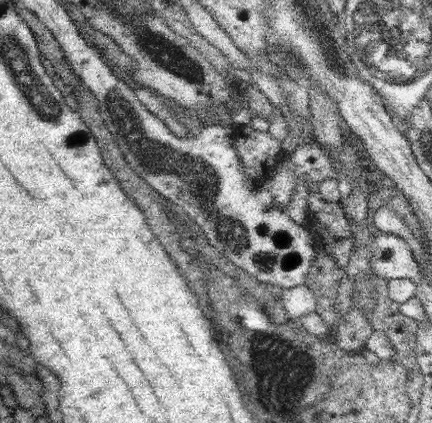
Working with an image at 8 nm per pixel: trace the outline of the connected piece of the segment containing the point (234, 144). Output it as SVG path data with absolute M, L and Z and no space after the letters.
M250 125L233 126L231 147L250 185L263 185L265 179L273 177L284 156L281 144L267 131L255 130Z

